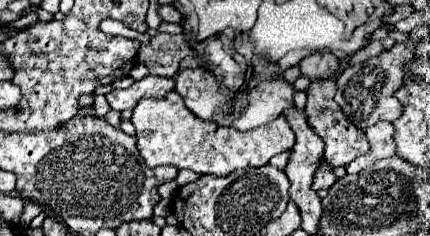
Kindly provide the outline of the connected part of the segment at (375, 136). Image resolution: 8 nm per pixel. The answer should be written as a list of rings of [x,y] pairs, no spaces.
[[[380,121],[378,125],[370,125],[370,129],[366,129],[364,133],[366,133],[366,139],[370,143],[370,151],[364,157],[354,159],[350,165],[346,166],[348,174],[358,174],[362,169],[378,163],[380,159],[396,155],[396,147],[392,141],[392,133],[394,133],[392,123]]]

